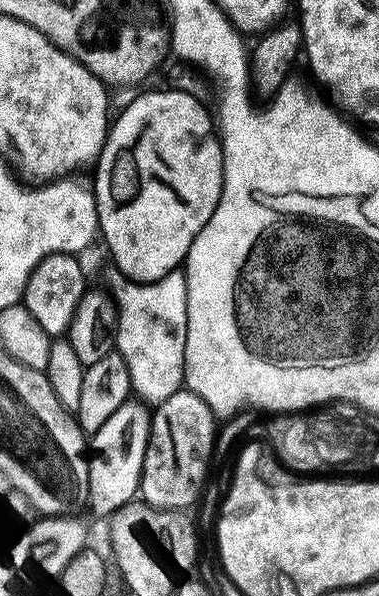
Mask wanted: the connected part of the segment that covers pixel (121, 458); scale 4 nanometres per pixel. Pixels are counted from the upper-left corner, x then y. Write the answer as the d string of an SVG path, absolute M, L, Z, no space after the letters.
M128 401L103 423L99 431L92 434L89 441L92 453L89 457L87 505L97 516L109 517L136 498L140 490L143 455L146 453L146 443L149 441L149 427L150 416L146 406L137 401Z

